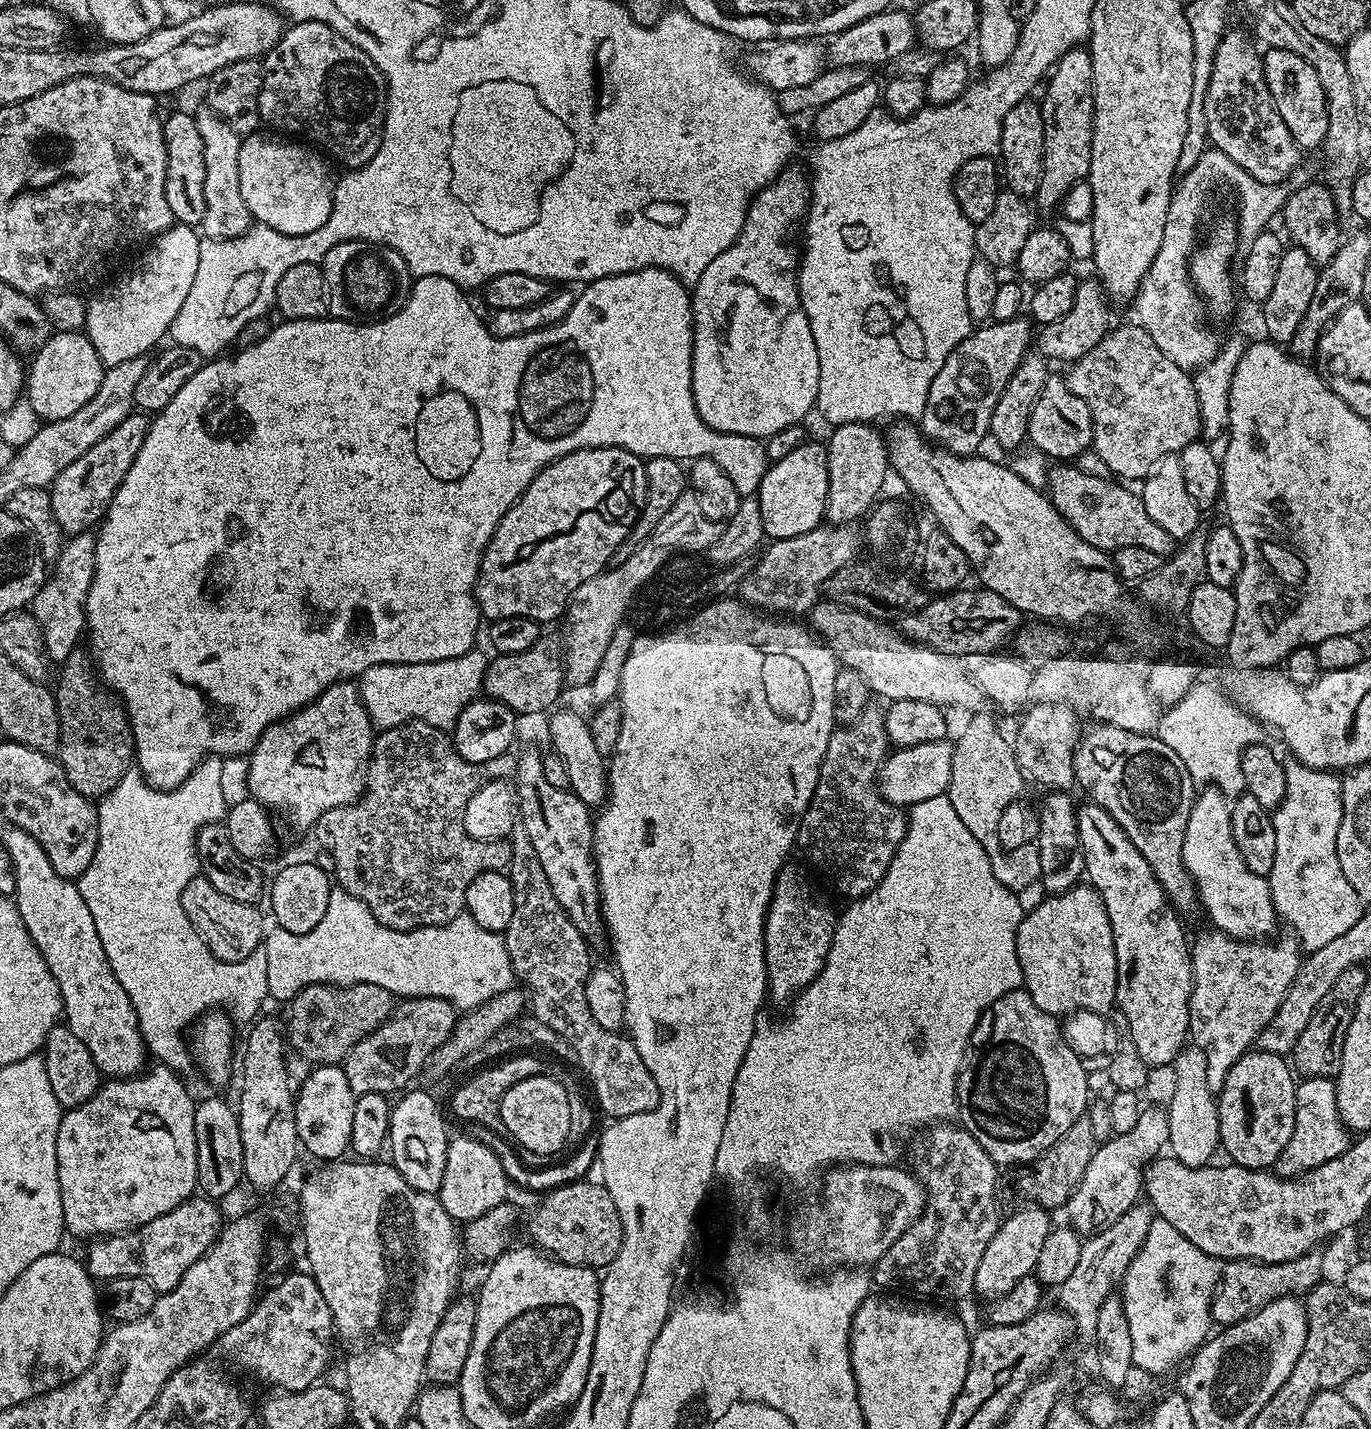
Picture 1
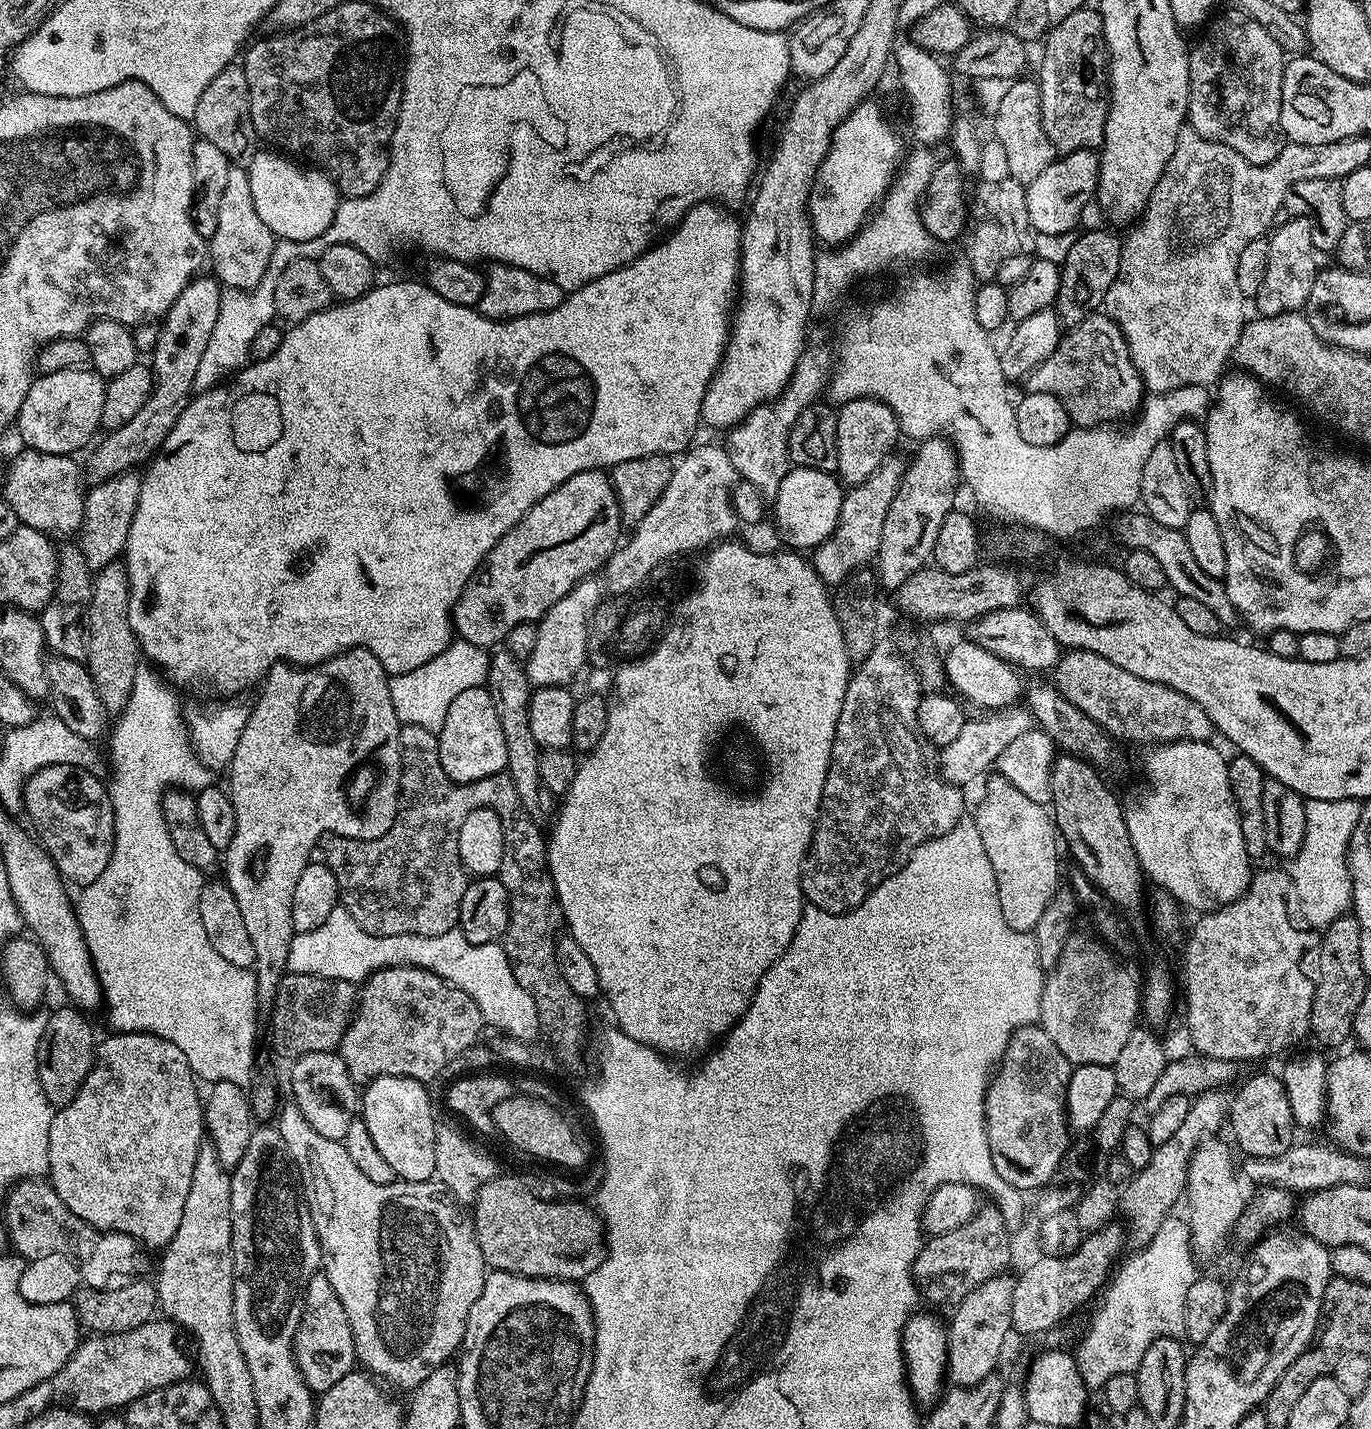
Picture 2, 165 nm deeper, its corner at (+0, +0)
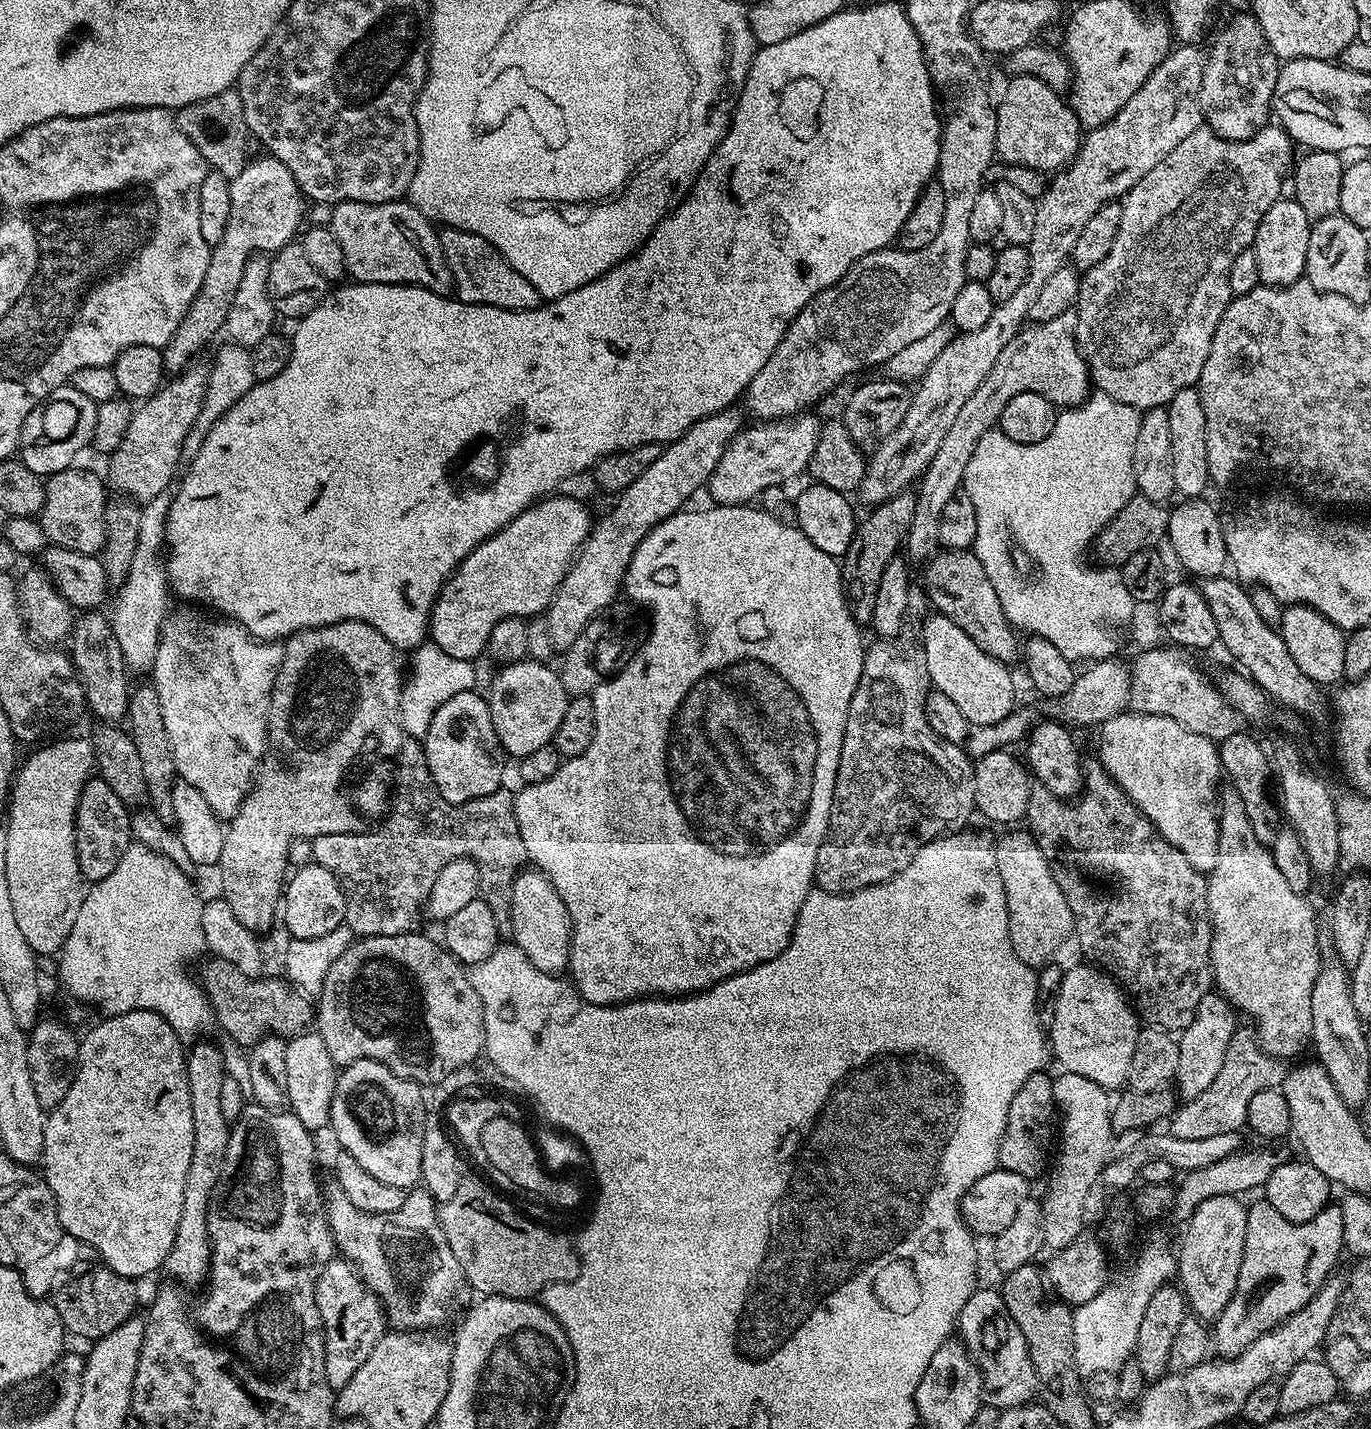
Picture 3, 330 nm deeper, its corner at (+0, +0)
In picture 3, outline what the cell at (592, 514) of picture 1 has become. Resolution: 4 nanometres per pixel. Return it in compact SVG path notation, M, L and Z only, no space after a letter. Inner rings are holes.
M549 495L515 516L501 532L489 536L486 542L477 546L448 577L436 596L432 617L428 620L430 640L438 646L438 650L446 650L446 654L453 658L475 661L476 655L487 649L490 630L494 630L498 622L515 616L531 618L547 613L562 578L568 573L568 567L594 527L594 516L588 513L582 501L560 495Z

